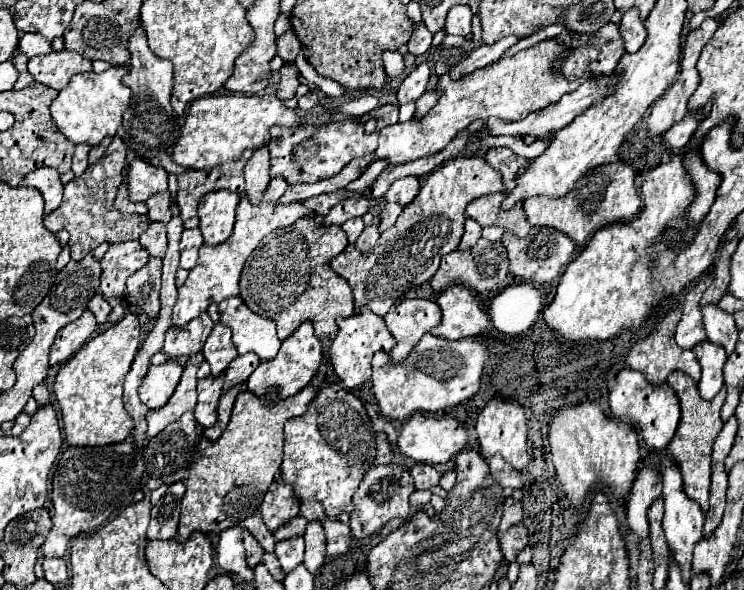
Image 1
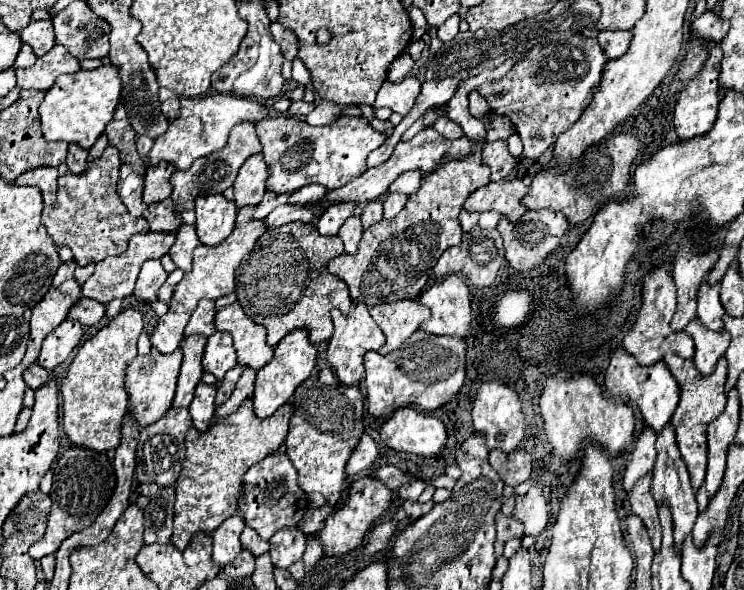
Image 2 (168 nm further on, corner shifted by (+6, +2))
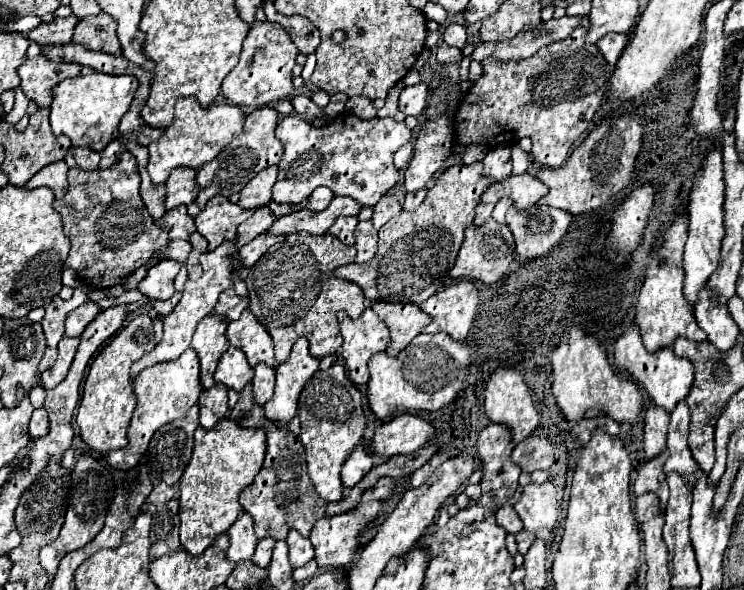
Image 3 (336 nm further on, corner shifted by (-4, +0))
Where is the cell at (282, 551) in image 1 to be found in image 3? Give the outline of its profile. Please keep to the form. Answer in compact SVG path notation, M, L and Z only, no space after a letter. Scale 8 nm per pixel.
M290 529L288 533L288 547L290 547L290 563L292 567L302 567L308 561L314 559L314 547L310 543L310 539L302 537L296 529Z

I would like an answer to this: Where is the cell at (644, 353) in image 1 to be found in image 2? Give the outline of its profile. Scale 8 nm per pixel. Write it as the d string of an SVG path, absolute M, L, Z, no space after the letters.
M668 265L654 269L652 273L646 273L642 297L644 297L644 301L642 301L638 319L636 319L634 327L624 335L624 341L622 341L624 351L628 351L640 365L646 365L646 367L662 361L662 357L668 351L674 351L682 359L692 359L694 357L692 337L688 337L684 331L680 335L672 335L672 329L670 329L670 319L676 311L676 285L672 283Z

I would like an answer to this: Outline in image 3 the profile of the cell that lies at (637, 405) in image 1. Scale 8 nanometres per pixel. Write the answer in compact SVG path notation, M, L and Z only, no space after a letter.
M636 325L628 327L620 339L616 341L614 345L614 361L616 361L616 367L632 377L634 381L642 383L644 389L648 391L650 399L658 405L658 407L664 407L666 411L672 411L678 401L682 401L688 393L690 393L690 387L692 387L692 381L694 381L694 365L692 361L686 361L678 355L674 355L674 351L670 347L662 347L658 349L658 353L648 353L646 347L642 345L642 337L640 337L640 331Z

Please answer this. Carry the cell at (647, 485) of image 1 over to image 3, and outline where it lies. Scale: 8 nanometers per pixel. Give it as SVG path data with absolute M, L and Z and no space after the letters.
M650 405L644 411L644 451L646 451L646 459L652 459L652 457L660 455L662 449L666 449L668 423L670 423L670 413L666 409Z

